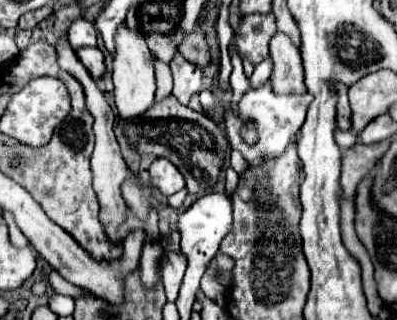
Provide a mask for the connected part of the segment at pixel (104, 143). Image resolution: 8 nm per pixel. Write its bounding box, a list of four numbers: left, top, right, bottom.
[56,42,160,244]

